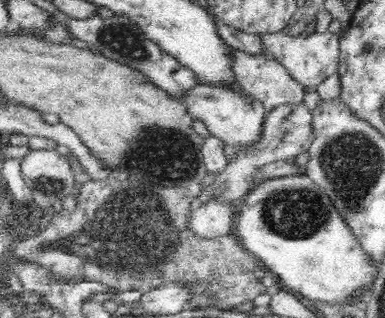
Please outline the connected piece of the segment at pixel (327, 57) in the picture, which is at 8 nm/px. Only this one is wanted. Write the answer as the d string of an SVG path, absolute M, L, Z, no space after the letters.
M265 31L259 33L261 43L271 53L271 57L282 63L289 73L299 80L305 87L318 86L325 81L339 67L340 36L331 32L317 33L305 36L292 36L281 31Z

